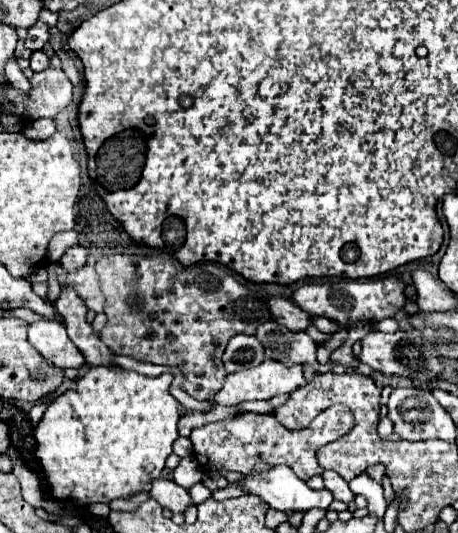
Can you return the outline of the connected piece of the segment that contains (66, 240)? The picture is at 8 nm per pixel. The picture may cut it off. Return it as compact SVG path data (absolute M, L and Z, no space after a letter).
M70 230L70 232L60 232L60 234L54 234L52 240L48 242L48 260L52 262L58 262L62 258L62 254L70 248L78 244L78 232Z

